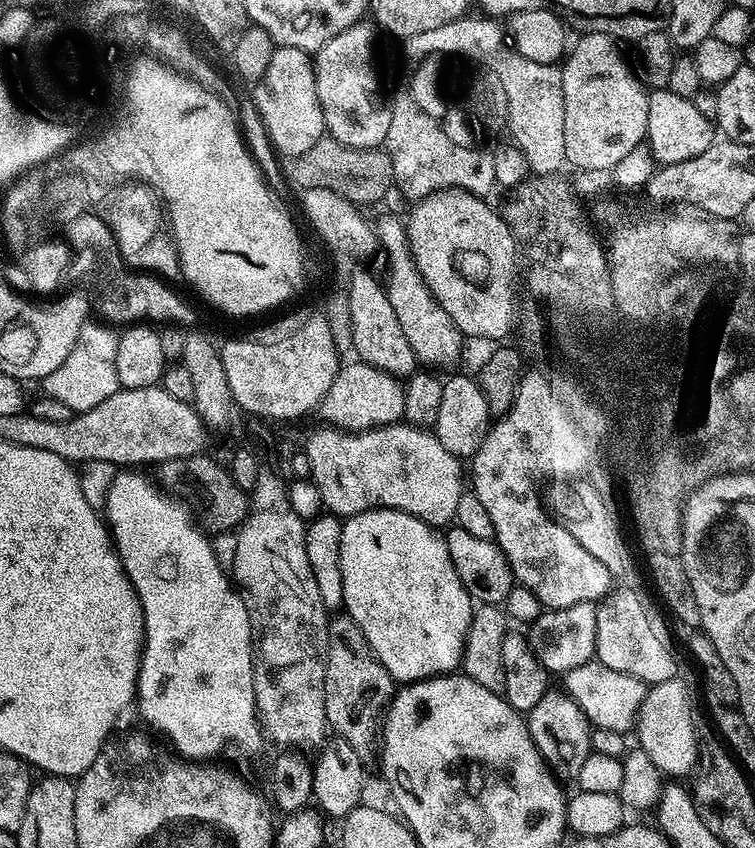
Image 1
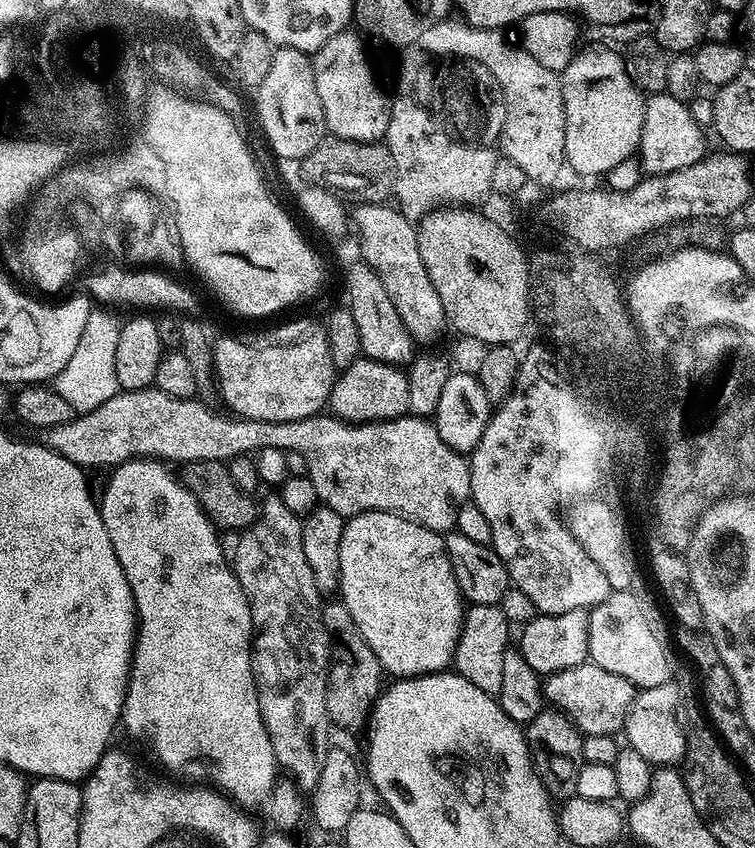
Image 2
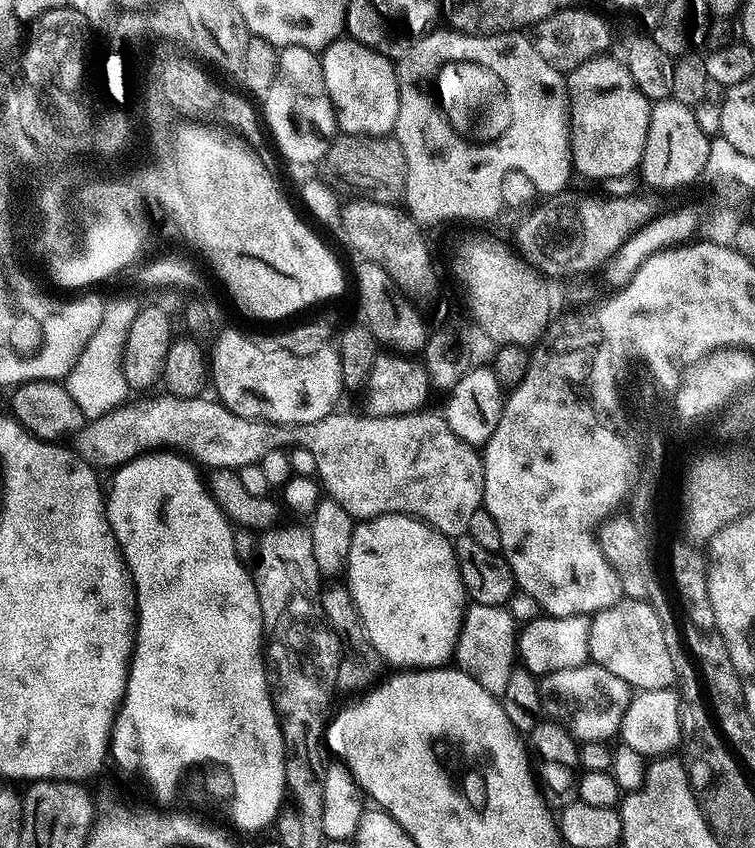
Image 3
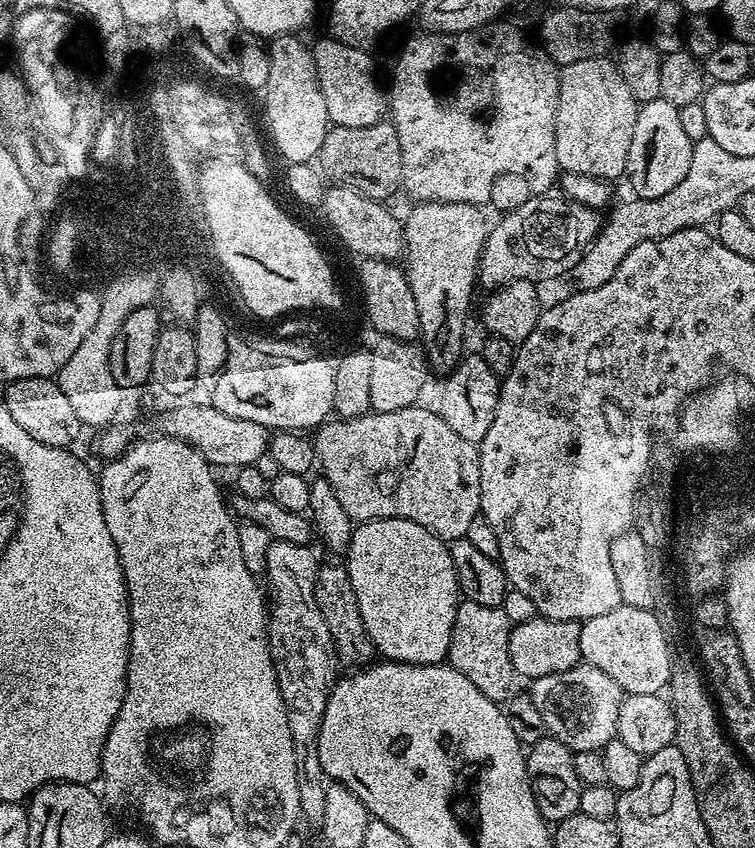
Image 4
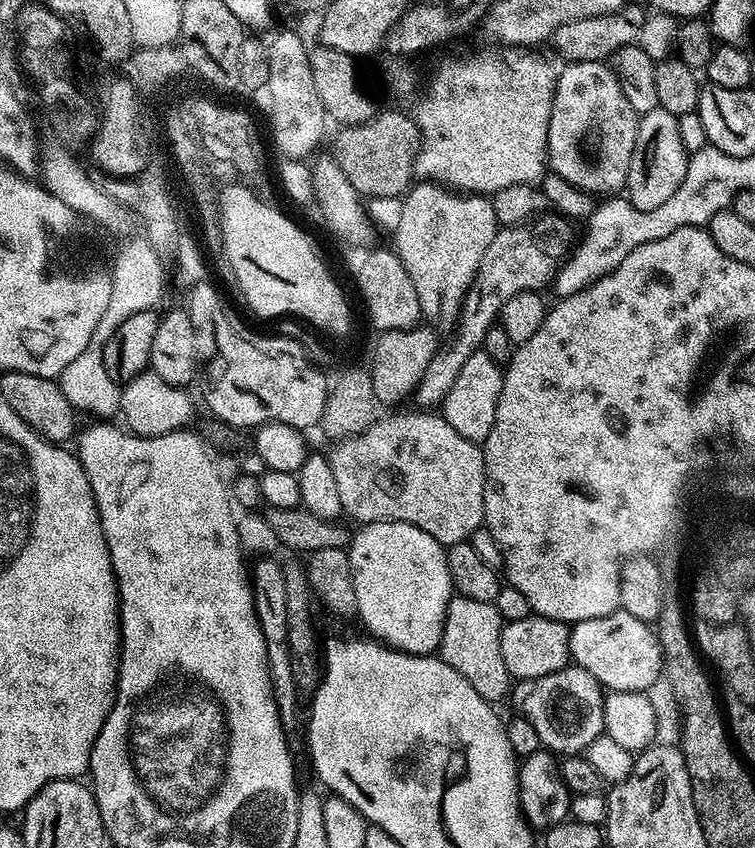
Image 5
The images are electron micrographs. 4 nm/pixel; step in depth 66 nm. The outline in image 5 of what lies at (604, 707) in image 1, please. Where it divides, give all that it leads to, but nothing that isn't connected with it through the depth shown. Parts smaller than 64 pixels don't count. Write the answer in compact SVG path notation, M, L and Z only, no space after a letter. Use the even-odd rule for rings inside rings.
M569 666L554 674L546 674L537 680L522 680L515 685L514 696L520 703L519 715L529 720L538 734L541 745L553 754L561 757L574 756L583 753L604 732L604 698L605 689L586 670Z

